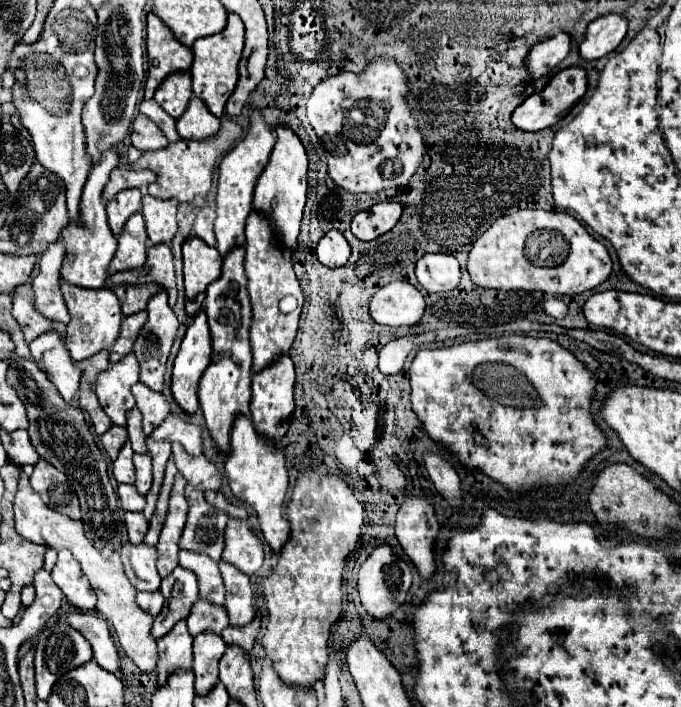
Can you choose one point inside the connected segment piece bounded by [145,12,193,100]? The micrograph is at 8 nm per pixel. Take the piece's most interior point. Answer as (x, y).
(166, 55)

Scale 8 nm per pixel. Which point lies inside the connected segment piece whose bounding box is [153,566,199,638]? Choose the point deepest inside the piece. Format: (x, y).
(180, 589)

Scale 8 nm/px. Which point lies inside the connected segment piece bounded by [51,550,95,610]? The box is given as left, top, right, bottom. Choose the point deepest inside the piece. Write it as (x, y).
(67, 574)

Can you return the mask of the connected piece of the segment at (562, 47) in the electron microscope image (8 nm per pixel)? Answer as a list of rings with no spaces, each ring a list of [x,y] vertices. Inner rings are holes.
[[[557,34],[553,38],[547,38],[539,44],[535,44],[529,50],[527,56],[527,68],[531,78],[541,78],[549,74],[571,50],[571,36],[569,34]]]

